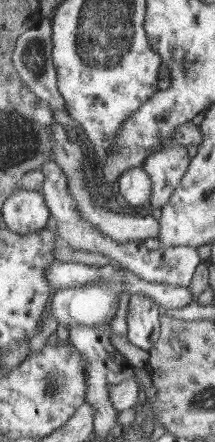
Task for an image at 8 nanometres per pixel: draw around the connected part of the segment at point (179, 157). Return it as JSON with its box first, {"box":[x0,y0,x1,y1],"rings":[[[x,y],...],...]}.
{"box":[144,140,192,208],"rings":[[[168,140],[163,144],[161,152],[150,154],[144,162],[144,168],[153,181],[153,194],[149,204],[155,208],[163,208],[175,189],[182,183],[192,158],[187,154],[186,146],[177,144],[177,140]]]}

